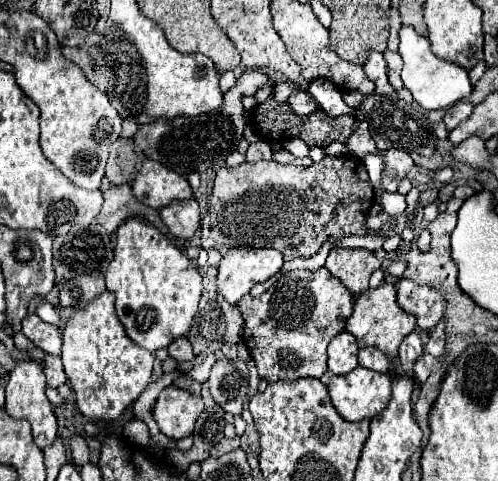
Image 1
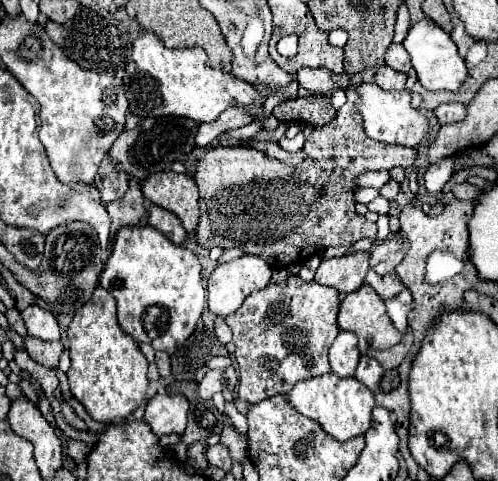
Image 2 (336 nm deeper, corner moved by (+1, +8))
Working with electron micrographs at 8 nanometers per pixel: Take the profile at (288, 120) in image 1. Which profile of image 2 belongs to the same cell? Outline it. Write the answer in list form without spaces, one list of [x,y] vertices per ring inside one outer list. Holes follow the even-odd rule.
[[[307,94],[303,98],[287,100],[273,108],[273,116],[277,116],[279,122],[305,122],[311,126],[323,126],[335,120],[335,110],[331,106],[331,100],[321,94]]]

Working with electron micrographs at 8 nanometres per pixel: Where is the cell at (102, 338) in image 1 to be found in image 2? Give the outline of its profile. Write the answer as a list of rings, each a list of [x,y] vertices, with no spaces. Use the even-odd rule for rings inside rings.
[[[98,286],[87,304],[83,304],[67,330],[71,368],[67,372],[71,394],[85,406],[89,416],[101,424],[119,424],[129,418],[145,400],[147,362],[139,344],[127,336],[115,316],[115,298]]]

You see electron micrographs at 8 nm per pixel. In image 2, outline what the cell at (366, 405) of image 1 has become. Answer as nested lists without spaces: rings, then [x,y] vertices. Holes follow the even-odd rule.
[[[327,372],[323,376],[297,382],[287,394],[283,394],[283,398],[291,402],[291,406],[299,414],[315,420],[329,436],[333,436],[339,442],[363,436],[371,426],[371,410],[375,406],[373,392],[369,392],[369,388],[365,388],[363,384],[357,384],[357,378],[341,380],[333,372]]]

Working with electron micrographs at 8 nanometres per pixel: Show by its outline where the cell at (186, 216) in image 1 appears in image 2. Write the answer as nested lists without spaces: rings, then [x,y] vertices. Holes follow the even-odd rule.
[[[151,206],[149,208],[147,222],[149,222],[149,226],[163,232],[173,244],[183,244],[183,240],[187,236],[185,228],[181,226],[181,220],[175,214],[171,214],[169,210],[161,208],[161,206]]]

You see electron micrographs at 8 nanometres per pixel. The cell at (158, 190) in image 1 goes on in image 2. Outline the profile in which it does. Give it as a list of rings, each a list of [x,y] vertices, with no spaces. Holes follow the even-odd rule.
[[[155,172],[143,182],[141,190],[151,204],[173,212],[187,234],[195,234],[199,224],[199,190],[187,174]]]

